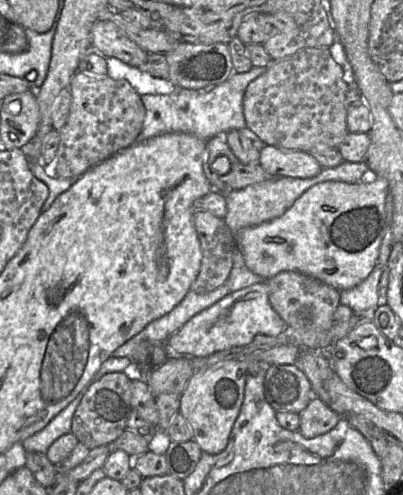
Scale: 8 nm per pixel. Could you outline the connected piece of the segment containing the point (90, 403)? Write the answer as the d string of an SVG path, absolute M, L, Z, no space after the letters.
M111 372L90 383L72 417L71 432L90 450L115 441L125 429L131 412L131 380L125 372Z

